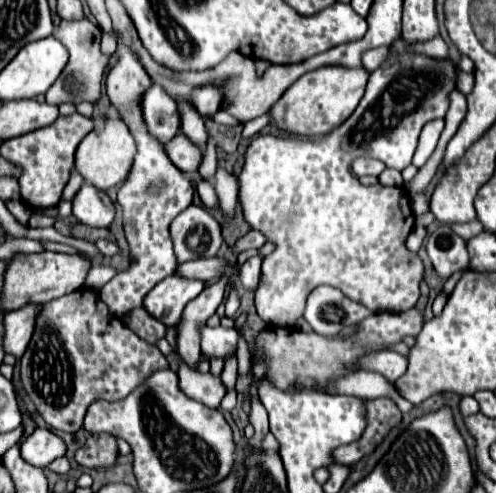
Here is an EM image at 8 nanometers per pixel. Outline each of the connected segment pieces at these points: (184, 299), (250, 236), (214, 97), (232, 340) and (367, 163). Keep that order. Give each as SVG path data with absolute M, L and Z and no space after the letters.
M177 274L161 280L145 298L143 308L163 322L165 326L175 326L183 314L187 302L191 302L205 288L199 280L177 278Z
M249 230L245 236L241 236L235 246L233 246L233 252L235 254L241 254L241 252L247 252L247 250L257 250L265 244L265 236L257 230Z
M199 86L193 90L193 102L201 116L213 116L221 104L221 92L217 86Z
M201 326L201 350L207 358L227 358L237 352L239 332L235 328Z
M357 158L351 168L355 176L379 176L385 170L385 164L373 158Z

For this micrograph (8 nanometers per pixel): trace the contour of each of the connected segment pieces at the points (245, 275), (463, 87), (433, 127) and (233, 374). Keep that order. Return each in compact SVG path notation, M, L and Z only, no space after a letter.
M253 256L249 258L241 268L239 268L239 276L241 276L241 286L245 290L255 292L259 286L259 274L261 274L261 258Z
M457 70L457 80L455 80L457 88L463 92L463 94L469 94L471 88L473 88L473 74L463 74L461 70Z
M439 118L439 120L433 120L433 122L427 122L427 126L421 130L421 138L419 138L419 146L417 146L417 152L413 156L413 166L421 168L427 158L433 154L435 146L437 146L437 140L443 132L443 126L445 126L445 120Z
M229 358L225 360L225 368L223 368L223 374L221 374L221 380L223 380L223 386L225 390L235 390L235 382L237 382L237 358Z

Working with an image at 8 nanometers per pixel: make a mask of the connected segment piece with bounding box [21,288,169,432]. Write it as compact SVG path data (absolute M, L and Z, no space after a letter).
M85 288L43 306L35 334L21 358L21 382L51 428L77 432L93 400L121 400L161 368L169 368L169 362L159 348L137 338L109 312L97 292Z

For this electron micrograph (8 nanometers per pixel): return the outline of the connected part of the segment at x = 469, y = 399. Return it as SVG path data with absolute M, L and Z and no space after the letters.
M463 396L463 398L461 398L461 402L459 402L459 410L461 410L461 416L477 414L477 412L479 412L477 400L475 400L473 396Z

